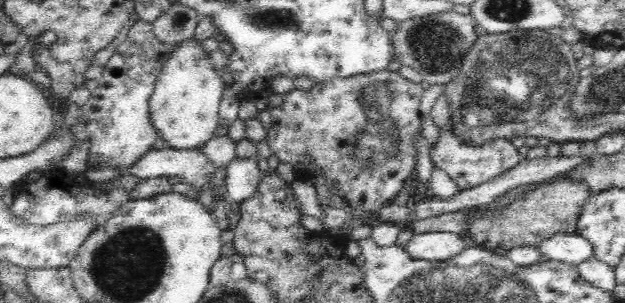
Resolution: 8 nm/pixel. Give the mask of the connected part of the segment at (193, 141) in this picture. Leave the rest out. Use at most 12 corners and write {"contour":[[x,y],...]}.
{"contour":[[201,42],[172,47],[148,99],[170,149],[220,124],[222,81]]}

